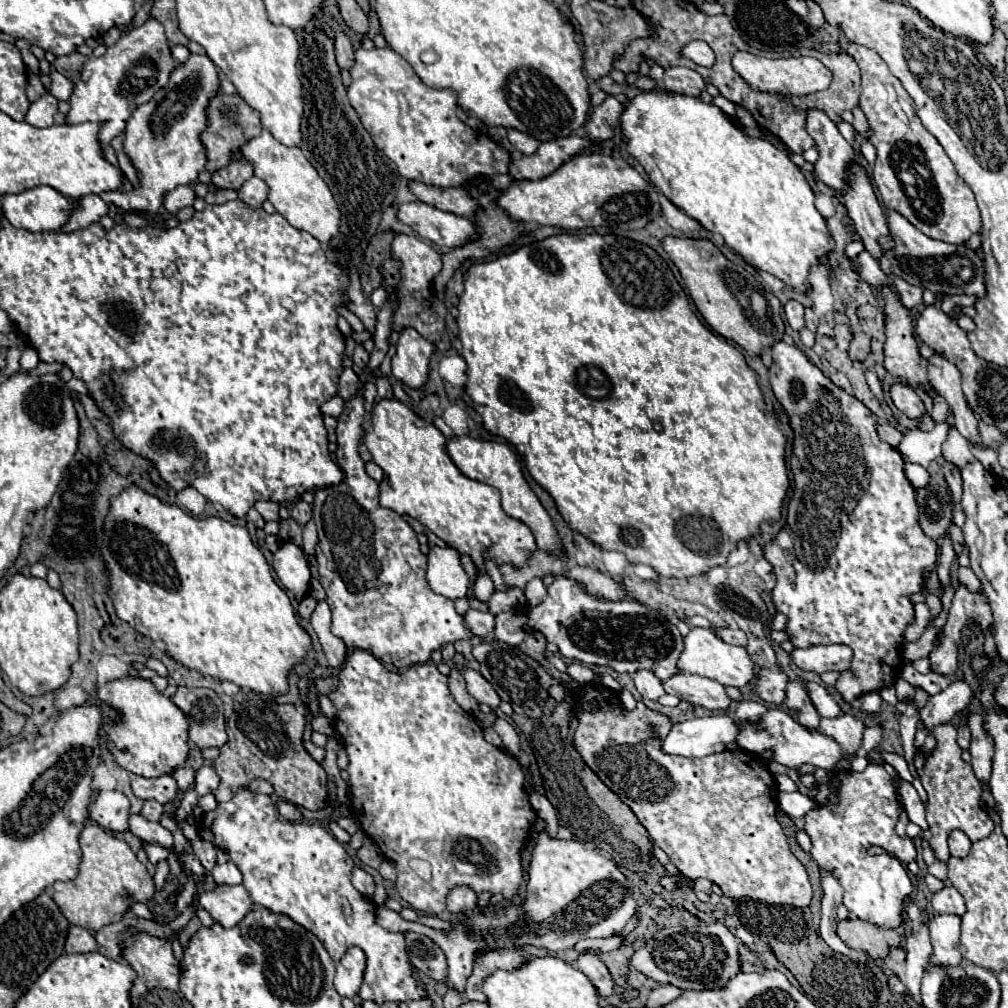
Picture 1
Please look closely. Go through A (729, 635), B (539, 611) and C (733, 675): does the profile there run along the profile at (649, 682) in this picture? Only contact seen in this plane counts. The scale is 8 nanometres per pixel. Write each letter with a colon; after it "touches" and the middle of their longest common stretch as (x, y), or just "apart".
A: apart
B: touches (651, 671)
C: apart

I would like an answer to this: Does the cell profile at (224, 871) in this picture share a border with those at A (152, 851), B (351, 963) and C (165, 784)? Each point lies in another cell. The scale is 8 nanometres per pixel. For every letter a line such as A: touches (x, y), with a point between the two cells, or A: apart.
A: apart
B: apart
C: apart

